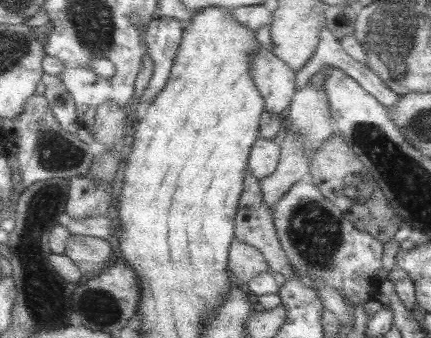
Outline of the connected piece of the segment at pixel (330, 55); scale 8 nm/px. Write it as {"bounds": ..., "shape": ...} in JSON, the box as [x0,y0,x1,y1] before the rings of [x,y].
{"bounds":[297,25,399,109],"shape":[[[327,25],[321,27],[319,39],[317,39],[317,51],[313,55],[313,59],[309,59],[309,63],[305,65],[303,71],[299,71],[297,75],[297,87],[307,87],[307,83],[311,81],[313,75],[321,73],[325,67],[335,67],[341,69],[341,73],[345,73],[347,77],[351,77],[353,81],[357,81],[367,93],[371,93],[383,107],[391,109],[395,105],[395,101],[399,99],[397,93],[393,93],[385,83],[381,83],[369,69],[367,65],[361,65],[357,61],[353,61],[343,49],[337,37],[331,35],[331,31],[327,29]]]}

